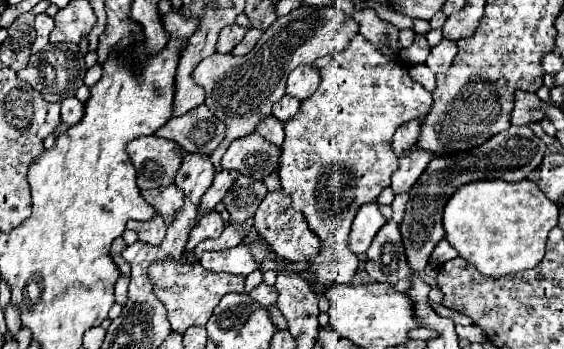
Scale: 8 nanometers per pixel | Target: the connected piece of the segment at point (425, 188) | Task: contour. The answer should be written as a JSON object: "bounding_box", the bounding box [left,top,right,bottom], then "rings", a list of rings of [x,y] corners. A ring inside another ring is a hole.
{"bounding_box":[400,126,546,272],"rings":[[[510,126],[508,132],[500,132],[490,138],[482,148],[474,148],[474,152],[466,152],[466,156],[450,156],[450,160],[432,160],[424,172],[424,176],[410,190],[410,200],[406,206],[406,216],[400,224],[408,264],[414,272],[424,272],[428,264],[428,256],[434,246],[444,238],[442,228],[442,210],[448,198],[456,192],[456,188],[488,178],[504,178],[508,182],[518,182],[534,170],[546,154],[546,144],[528,128],[528,126]]]}

